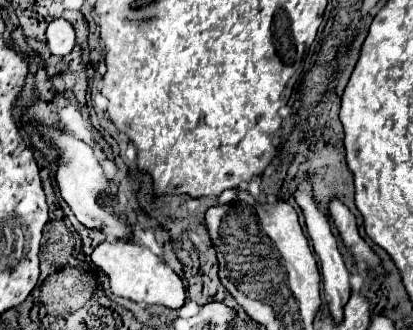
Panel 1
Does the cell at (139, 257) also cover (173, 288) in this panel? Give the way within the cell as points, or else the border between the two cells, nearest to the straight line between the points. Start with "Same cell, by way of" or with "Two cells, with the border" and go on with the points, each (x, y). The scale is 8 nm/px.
Same cell, by way of (153, 277)

